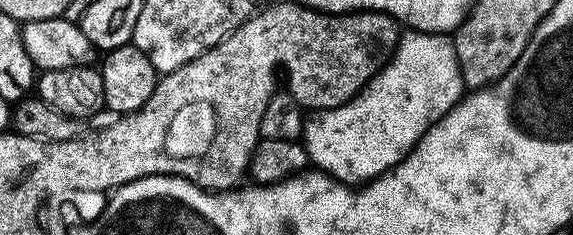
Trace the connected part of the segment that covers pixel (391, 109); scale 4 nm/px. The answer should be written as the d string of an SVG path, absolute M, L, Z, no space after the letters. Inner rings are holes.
M408 30L400 37L400 43L396 46L396 53L393 54L391 60L380 69L379 72L373 75L369 80L368 85L355 96L350 102L346 102L342 106L337 108L326 108L315 113L316 116L307 121L304 125L304 135L302 137L303 143L308 150L309 161L319 171L329 175L334 180L339 180L349 186L360 186L365 182L376 179L377 176L382 176L384 173L389 172L395 164L399 164L409 152L415 148L416 143L424 137L425 132L428 131L430 125L436 123L436 121L443 118L449 110L451 110L458 101L465 95L466 85L462 74L460 73L460 67L458 66L458 58L456 57L456 45L447 35L438 32L418 32L415 30Z

